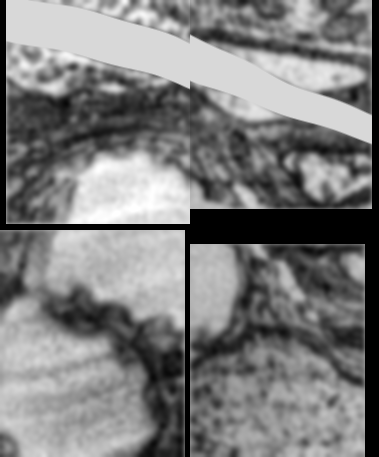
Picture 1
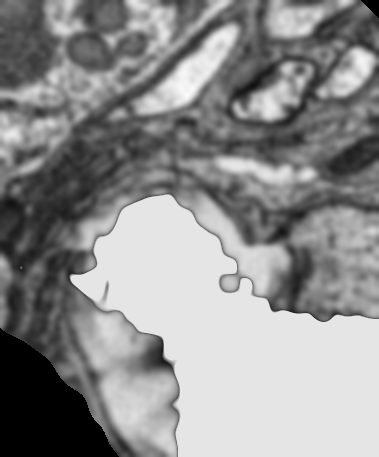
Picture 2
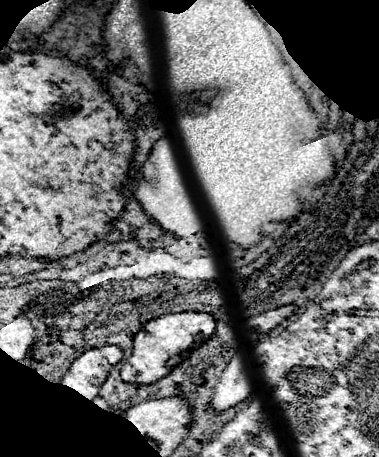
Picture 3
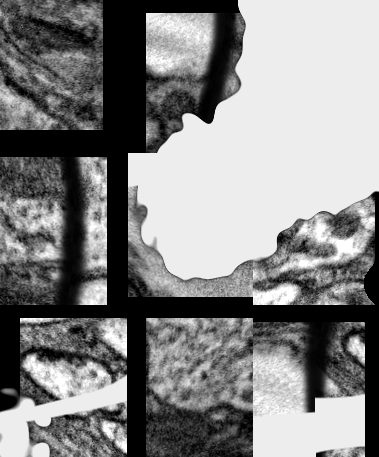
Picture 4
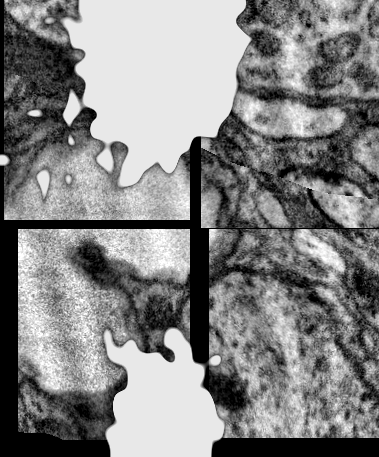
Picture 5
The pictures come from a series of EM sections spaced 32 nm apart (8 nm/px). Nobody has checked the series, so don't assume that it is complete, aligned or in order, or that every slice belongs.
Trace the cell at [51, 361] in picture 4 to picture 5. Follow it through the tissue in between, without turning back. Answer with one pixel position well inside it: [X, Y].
[353, 207]

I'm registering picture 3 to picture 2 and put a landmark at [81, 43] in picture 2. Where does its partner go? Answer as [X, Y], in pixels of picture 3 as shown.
[317, 386]

